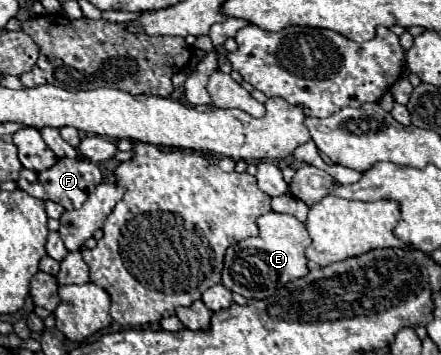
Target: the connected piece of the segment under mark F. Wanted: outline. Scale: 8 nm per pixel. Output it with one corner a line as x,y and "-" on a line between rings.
59,159
51,169
43,171
43,173
35,173
29,169
23,169
19,173
19,189
23,189
25,193
29,193
31,197
39,197
39,199
51,199
59,205
63,205
65,209
79,209
79,205
85,203
85,199
89,197
91,189
95,189
95,185
101,183
101,171
95,163
91,161
75,161
75,159

